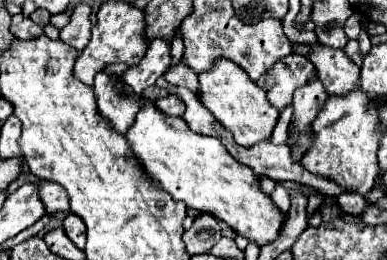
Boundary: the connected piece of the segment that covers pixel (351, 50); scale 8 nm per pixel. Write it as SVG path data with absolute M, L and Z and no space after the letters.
M349 40L344 51L357 66L362 67L363 58L359 52L359 43L357 40Z

